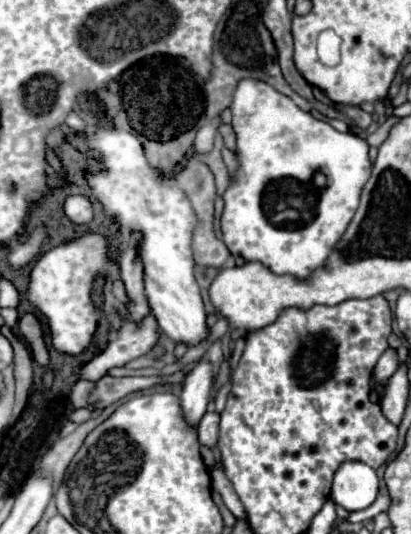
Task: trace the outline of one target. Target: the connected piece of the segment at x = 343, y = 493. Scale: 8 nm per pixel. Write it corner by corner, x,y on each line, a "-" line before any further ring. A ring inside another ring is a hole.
346,461
334,475
332,501
348,513
366,509
376,501
378,477
372,467
360,461

